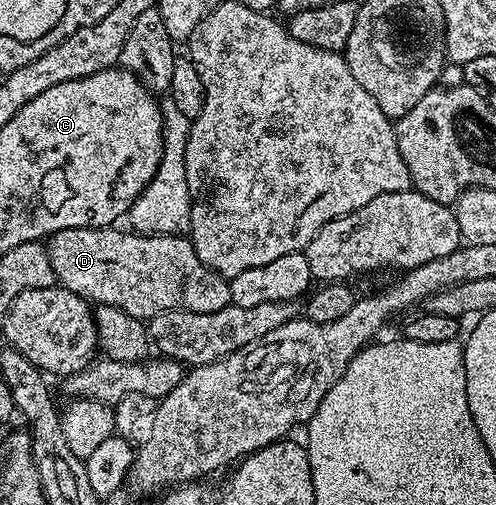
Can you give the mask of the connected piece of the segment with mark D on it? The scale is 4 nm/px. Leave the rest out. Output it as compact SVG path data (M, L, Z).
M86 226L50 235L45 245L56 283L92 304L112 306L140 320L174 310L217 312L231 305L230 281L201 264L190 237L115 229Z

